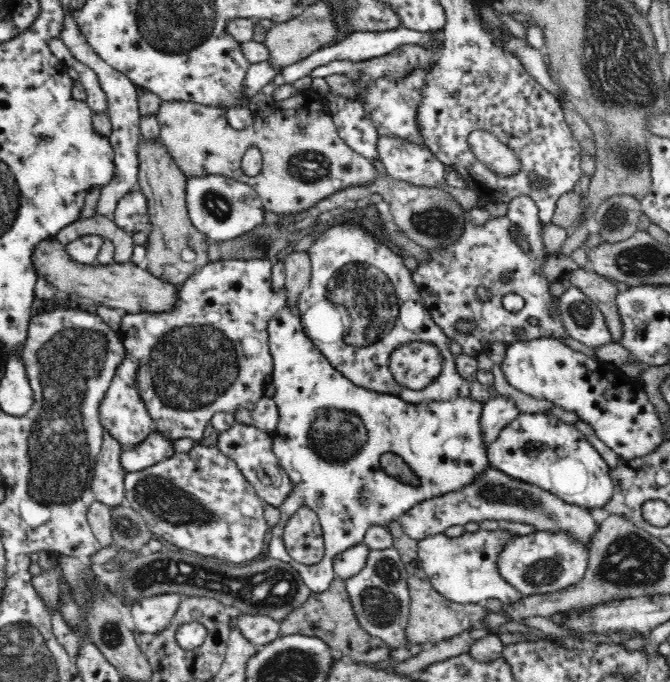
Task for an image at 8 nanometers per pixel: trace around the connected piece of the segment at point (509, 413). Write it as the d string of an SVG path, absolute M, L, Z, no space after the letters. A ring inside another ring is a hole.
M502 396L498 400L490 398L482 412L480 412L480 440L488 452L490 444L498 440L498 434L502 428L506 428L512 420L516 420L520 412L514 408L510 400L504 400Z

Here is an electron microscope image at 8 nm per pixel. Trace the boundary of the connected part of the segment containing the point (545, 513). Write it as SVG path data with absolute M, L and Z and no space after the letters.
M492 466L482 470L482 474L478 474L472 484L466 484L466 488L416 504L412 510L404 512L404 516L400 516L398 522L402 524L402 530L406 536L420 542L430 536L440 536L452 526L458 526L458 524L466 526L470 522L482 524L484 520L486 522L488 520L518 522L518 524L532 526L534 532L564 534L564 536L570 536L570 540L574 540L578 546L586 550L594 546L594 540L602 528L598 520L590 514L590 508L584 508L580 504L568 504L562 498L554 496L552 492L542 490L536 484L510 478Z

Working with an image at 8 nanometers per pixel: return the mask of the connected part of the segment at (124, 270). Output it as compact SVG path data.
M54 238L40 242L34 250L34 266L38 276L46 278L56 290L64 290L68 294L76 294L76 298L90 298L96 304L104 304L108 308L122 310L126 314L140 314L140 312L172 312L180 302L178 286L164 282L162 278L154 276L146 268L134 264L78 264L74 262L66 246Z

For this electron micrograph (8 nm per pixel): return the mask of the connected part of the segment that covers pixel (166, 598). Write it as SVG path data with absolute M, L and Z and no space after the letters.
M160 594L152 598L142 598L136 604L132 604L134 624L140 632L158 634L164 628L172 624L172 618L178 614L180 608L180 596L178 594Z

